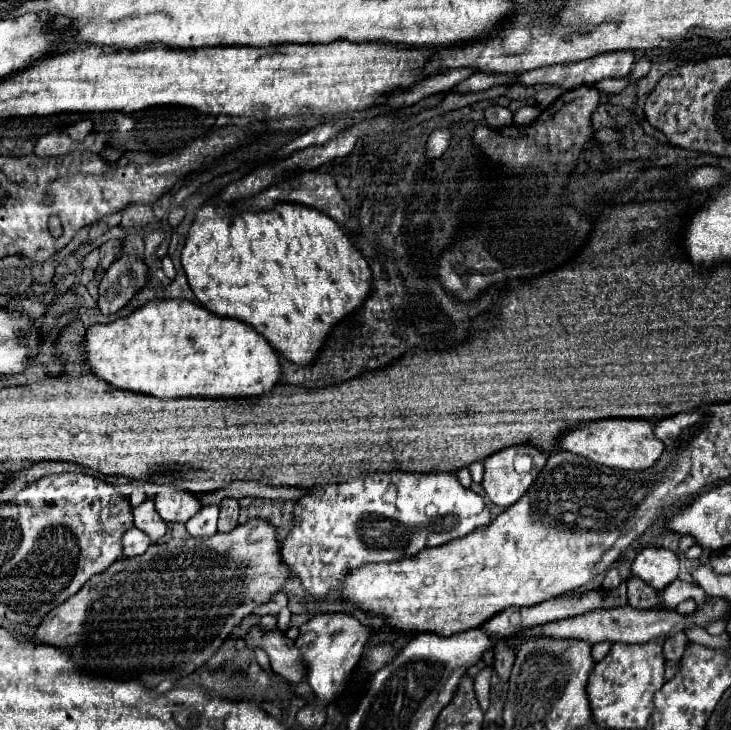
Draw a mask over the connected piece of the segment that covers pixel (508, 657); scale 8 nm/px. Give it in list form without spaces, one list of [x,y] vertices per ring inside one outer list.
[[[500,640],[494,648],[494,670],[498,672],[500,680],[506,680],[510,676],[512,664],[514,664],[514,650],[508,648],[508,644],[504,640]]]

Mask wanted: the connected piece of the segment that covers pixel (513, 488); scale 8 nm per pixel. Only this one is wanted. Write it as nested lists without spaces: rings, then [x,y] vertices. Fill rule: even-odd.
[[[528,444],[510,446],[488,456],[484,460],[484,480],[482,480],[488,498],[502,508],[516,504],[516,500],[520,500],[526,494],[530,484],[542,472],[546,460],[548,456],[542,450]],[[520,456],[530,456],[532,460],[530,470],[526,472],[516,470],[516,458]]]

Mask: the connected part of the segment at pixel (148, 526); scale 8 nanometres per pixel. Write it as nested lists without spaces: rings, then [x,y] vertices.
[[[146,500],[134,508],[134,526],[146,532],[152,542],[158,542],[168,530],[168,524],[158,516],[152,500]]]

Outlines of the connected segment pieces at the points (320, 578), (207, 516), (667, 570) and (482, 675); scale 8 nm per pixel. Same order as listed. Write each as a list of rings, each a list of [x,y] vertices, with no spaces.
[[[372,472],[346,482],[318,484],[294,502],[292,526],[282,542],[282,560],[290,572],[300,580],[304,592],[314,598],[340,596],[346,576],[366,564],[400,562],[416,556],[428,546],[440,546],[450,540],[462,538],[490,522],[490,510],[482,496],[464,488],[456,472]]]
[[[204,506],[200,514],[192,516],[192,520],[186,522],[186,530],[194,538],[210,538],[216,534],[216,522],[218,506]]]
[[[646,546],[636,552],[630,570],[654,590],[664,588],[668,580],[674,580],[678,576],[678,556],[670,548]]]
[[[484,666],[476,678],[474,678],[474,690],[476,690],[476,698],[480,708],[486,712],[490,705],[490,674],[492,674],[492,668],[490,666]]]

